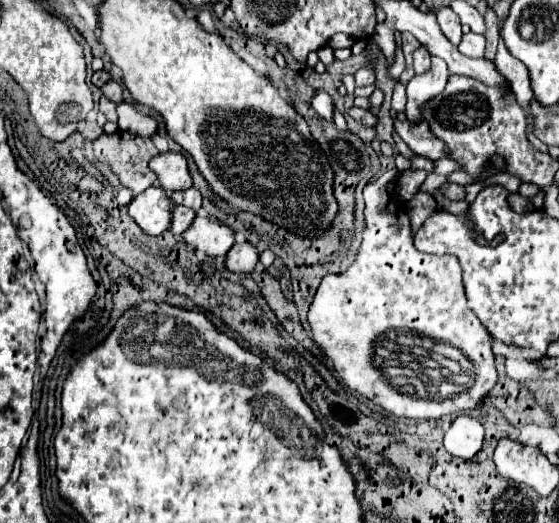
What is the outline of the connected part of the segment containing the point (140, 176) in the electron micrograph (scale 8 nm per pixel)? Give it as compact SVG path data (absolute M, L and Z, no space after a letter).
M117 130L115 134L101 134L95 142L93 142L93 152L95 152L95 158L103 164L109 164L111 170L117 174L117 178L121 180L123 186L127 186L133 194L141 194L145 192L149 186L155 184L155 174L149 170L147 162L157 156L157 148L153 146L151 138L141 138L141 136L135 136L131 132L121 132Z

